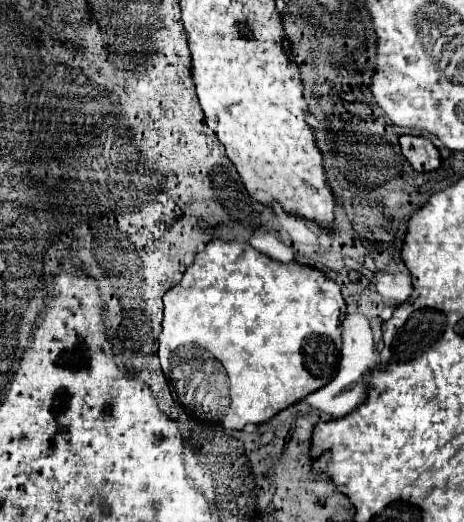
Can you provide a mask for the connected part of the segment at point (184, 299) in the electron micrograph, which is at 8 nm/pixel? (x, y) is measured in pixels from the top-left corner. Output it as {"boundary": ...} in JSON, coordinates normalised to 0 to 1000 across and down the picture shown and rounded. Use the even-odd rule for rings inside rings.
{"boundary":[[[455,460],[438,483],[420,487],[416,506],[399,517],[390,540],[381,548],[373,548],[364,559],[356,559],[351,582],[356,582],[351,632],[343,640],[347,709],[364,732],[373,766],[381,774],[390,774],[420,801],[472,808],[481,820],[494,820],[494,824],[519,824],[537,808],[567,812],[567,808],[580,808],[606,785],[636,774],[636,766],[649,766],[653,759],[709,736],[722,716],[722,701],[735,682],[735,613],[731,609],[735,609],[735,594],[744,590],[744,579],[739,579],[731,548],[683,513],[670,513],[670,510],[657,510],[644,502],[623,502],[623,506],[593,502],[580,490],[554,483],[532,464]]]}

